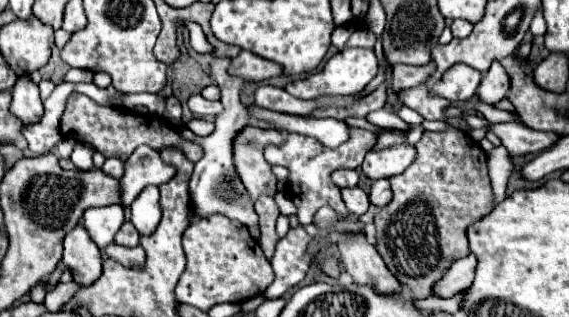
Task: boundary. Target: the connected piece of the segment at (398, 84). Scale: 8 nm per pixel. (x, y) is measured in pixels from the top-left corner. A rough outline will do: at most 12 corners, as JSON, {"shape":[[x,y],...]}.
{"shape":[[392,66],[390,88],[402,90],[424,84],[426,66]]}

